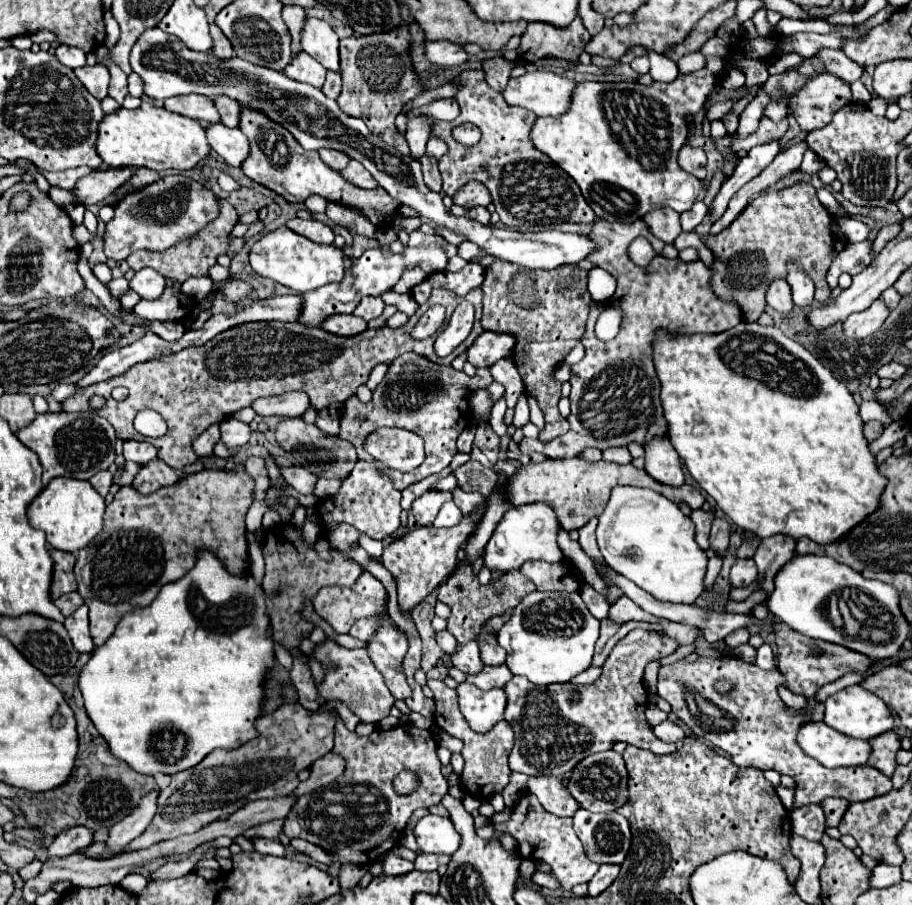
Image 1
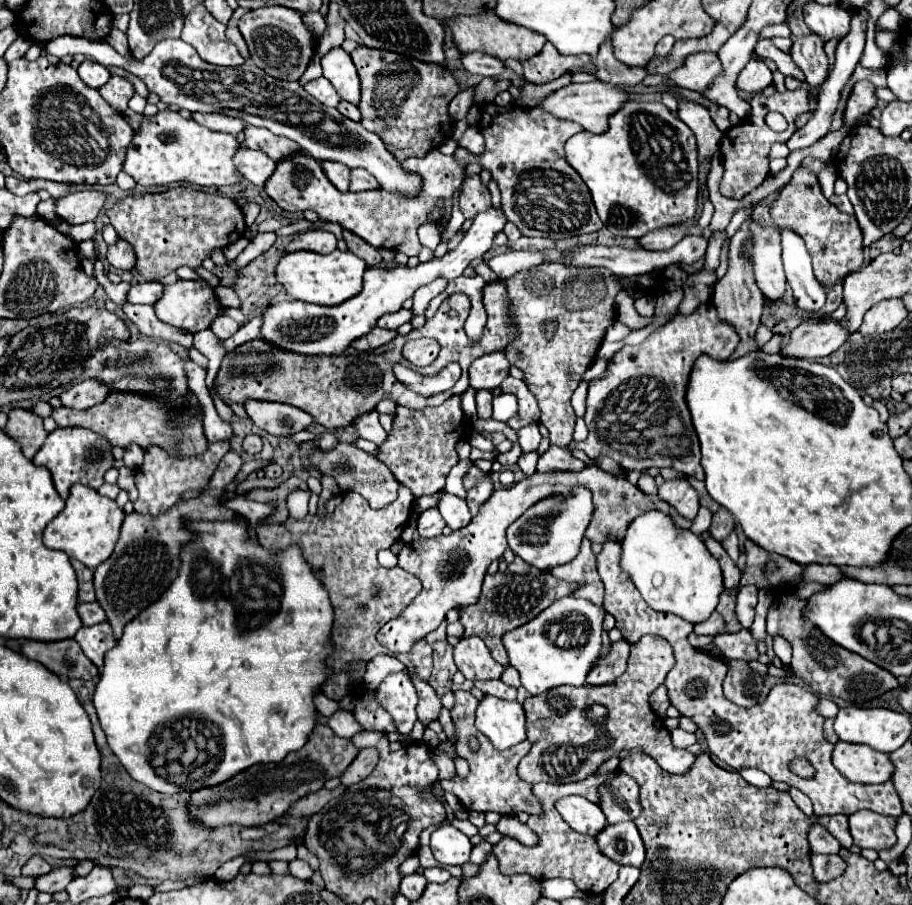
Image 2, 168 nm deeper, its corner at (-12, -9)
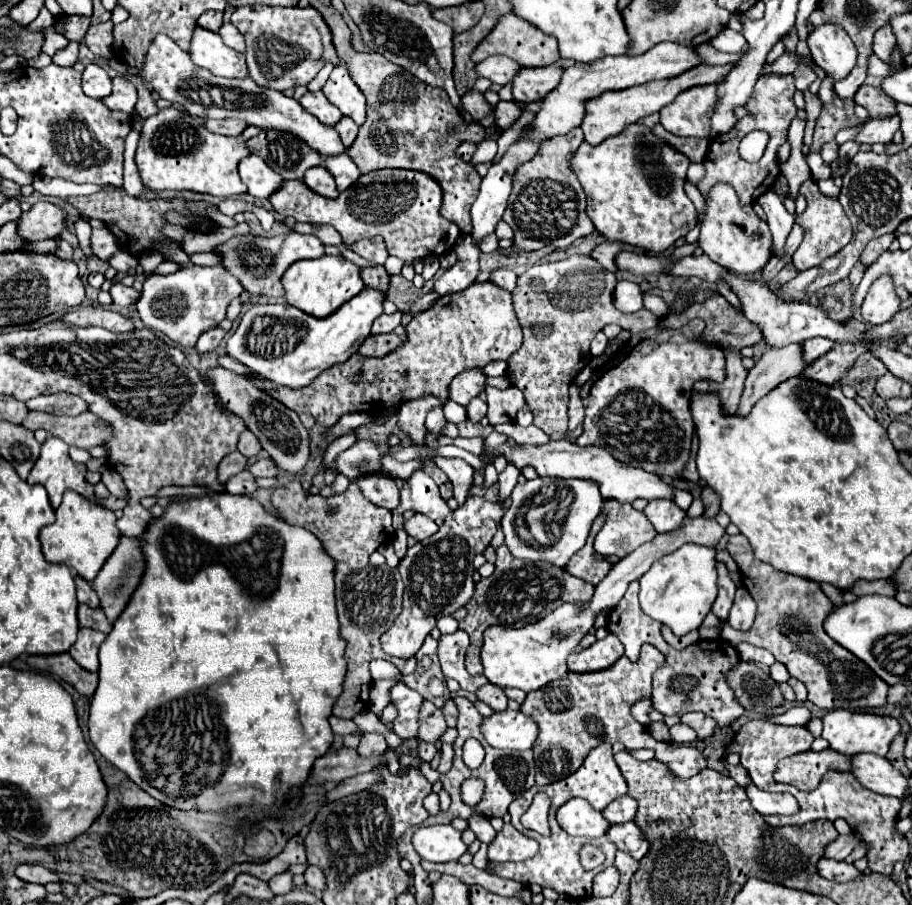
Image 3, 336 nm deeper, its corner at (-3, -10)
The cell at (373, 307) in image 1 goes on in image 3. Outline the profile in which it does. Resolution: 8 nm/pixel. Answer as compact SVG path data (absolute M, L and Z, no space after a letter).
M393 313L393 315L379 315L375 321L373 321L373 329L371 329L371 333L389 333L389 331L393 331L399 323L401 323L401 317L403 317L403 313Z

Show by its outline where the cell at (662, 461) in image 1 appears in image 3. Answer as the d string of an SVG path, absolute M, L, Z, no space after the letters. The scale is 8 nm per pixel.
M673 499L649 501L647 507L643 509L643 513L647 513L647 517L653 523L653 527L657 529L657 533L669 533L669 531L673 531L685 519L685 511Z

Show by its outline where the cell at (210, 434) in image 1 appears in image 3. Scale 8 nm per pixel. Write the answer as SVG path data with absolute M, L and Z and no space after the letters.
M215 327L215 329L211 329L211 331L205 331L205 333L199 337L197 345L195 345L197 353L203 355L203 353L211 353L211 351L215 351L223 337L225 337L225 331L223 331L221 327Z

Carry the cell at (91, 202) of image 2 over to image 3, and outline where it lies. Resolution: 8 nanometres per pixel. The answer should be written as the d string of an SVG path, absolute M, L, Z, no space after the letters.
M39 201L31 207L31 211L19 217L19 235L25 239L51 239L61 235L67 229L67 213L59 205Z

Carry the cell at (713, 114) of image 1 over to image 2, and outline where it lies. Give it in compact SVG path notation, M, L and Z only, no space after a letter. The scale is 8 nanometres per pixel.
M750 60L738 75L736 86L745 91L758 92L772 81L772 72L762 60Z

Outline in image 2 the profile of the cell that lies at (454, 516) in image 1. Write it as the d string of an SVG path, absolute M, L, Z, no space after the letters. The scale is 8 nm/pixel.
M444 492L444 494L440 496L436 508L438 508L438 512L442 514L442 518L446 520L446 524L448 524L452 530L466 526L466 524L470 522L470 518L472 518L472 516L470 516L470 510L468 510L468 506L466 506L466 502L464 502L462 498L454 496L454 494L448 494L448 492Z

